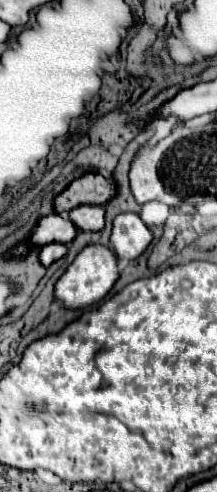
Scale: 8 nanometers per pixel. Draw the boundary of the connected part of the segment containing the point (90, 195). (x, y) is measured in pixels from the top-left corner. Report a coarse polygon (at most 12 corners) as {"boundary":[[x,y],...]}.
{"boundary":[[84,173],[52,201],[62,215],[78,205],[104,205],[114,181]]}

